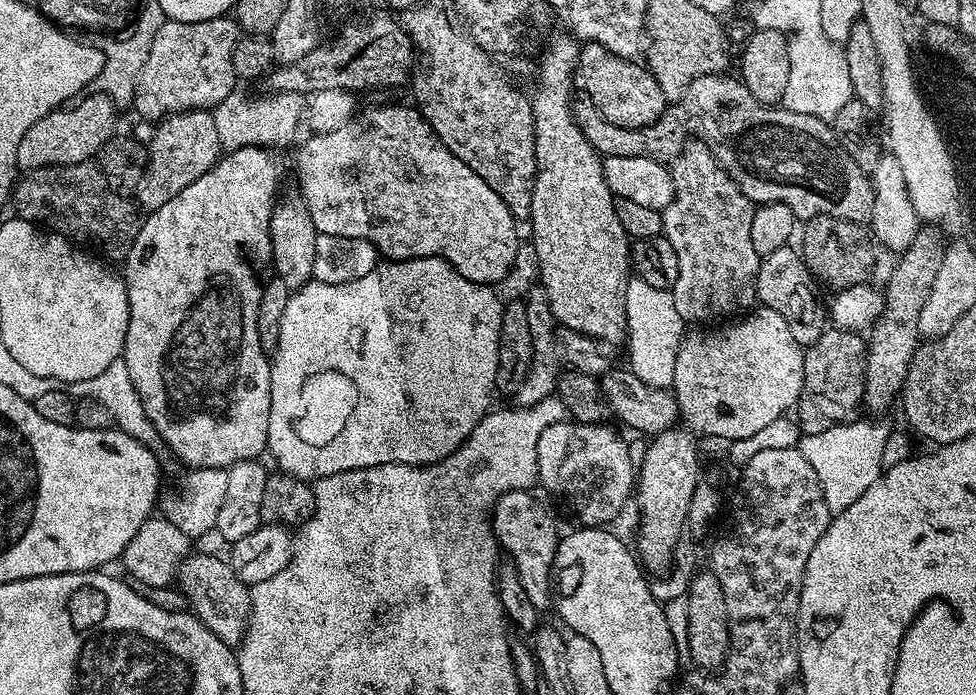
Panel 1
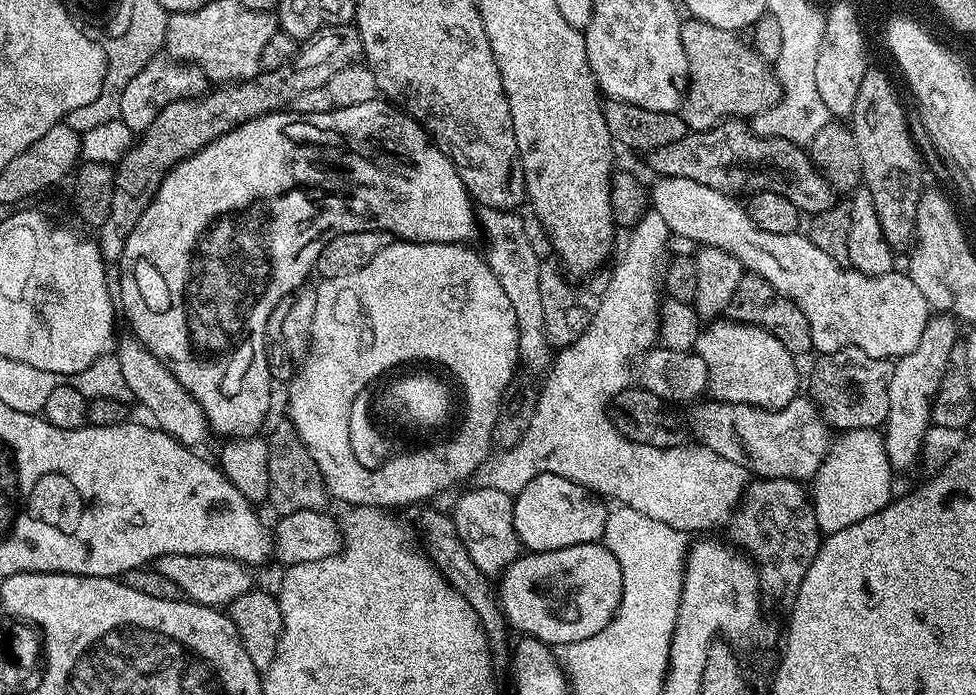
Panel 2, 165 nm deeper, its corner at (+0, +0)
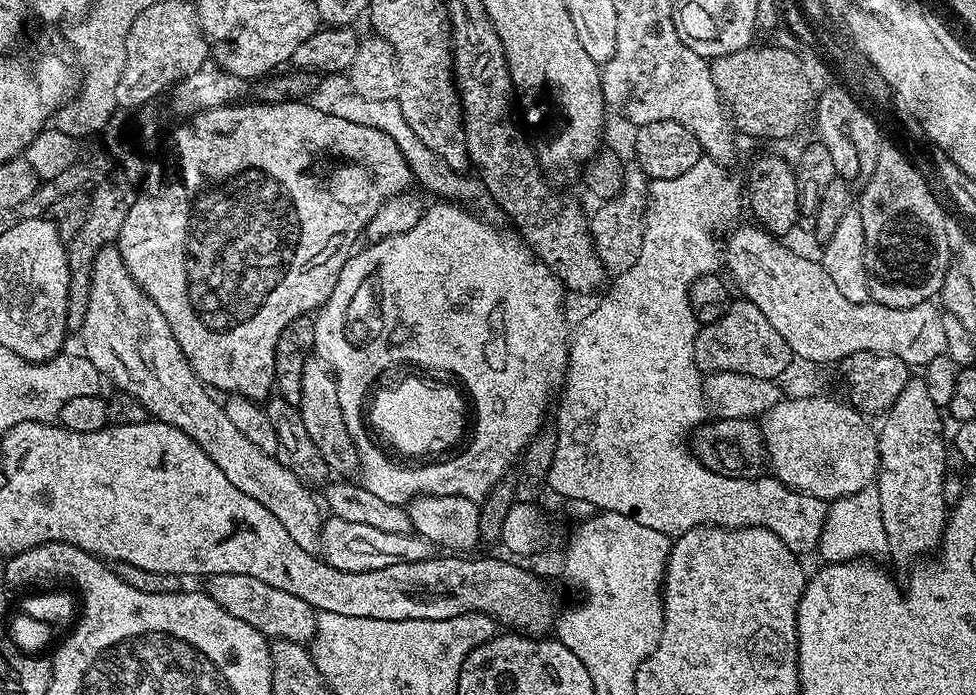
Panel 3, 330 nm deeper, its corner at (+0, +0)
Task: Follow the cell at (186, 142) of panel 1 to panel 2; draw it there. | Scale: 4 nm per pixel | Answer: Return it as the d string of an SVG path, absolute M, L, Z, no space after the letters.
M164 54L157 55L149 64L142 66L142 70L138 70L130 82L126 82L126 90L122 90L120 99L119 119L130 126L133 134L142 133L148 129L150 122L154 122L158 113L170 106L170 102L199 98L209 88L209 78L197 64L181 62Z

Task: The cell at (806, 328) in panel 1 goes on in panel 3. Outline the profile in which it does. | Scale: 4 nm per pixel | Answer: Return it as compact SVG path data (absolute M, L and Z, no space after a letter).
M737 298L729 303L727 310L716 322L703 325L697 331L692 360L704 374L733 372L776 380L782 370L789 366L793 355L790 346L786 346L786 338L782 338L782 334L778 334L778 330L766 322L766 314L762 314L754 302Z

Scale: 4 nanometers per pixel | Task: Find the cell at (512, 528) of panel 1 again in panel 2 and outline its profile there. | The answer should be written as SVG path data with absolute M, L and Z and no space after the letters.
M476 486L473 489L473 492L464 492L457 498L456 505L450 508L450 515L462 546L466 546L470 558L474 558L474 566L492 578L509 568L522 552L512 517L513 497L493 488Z

